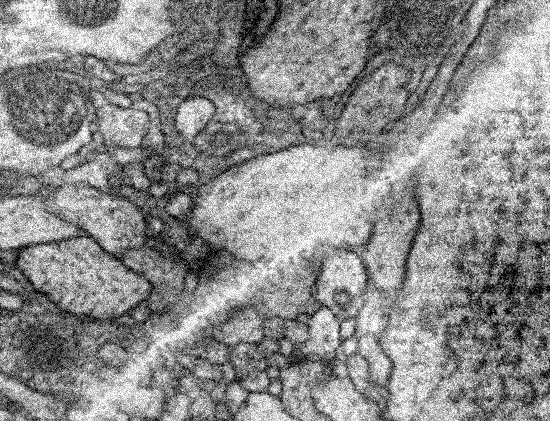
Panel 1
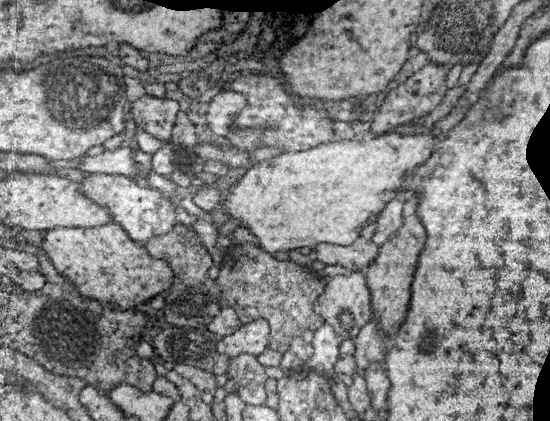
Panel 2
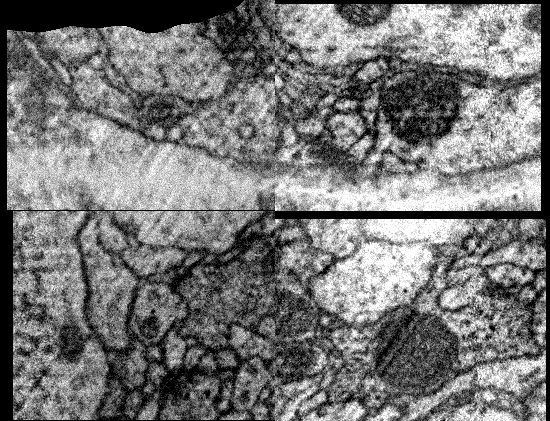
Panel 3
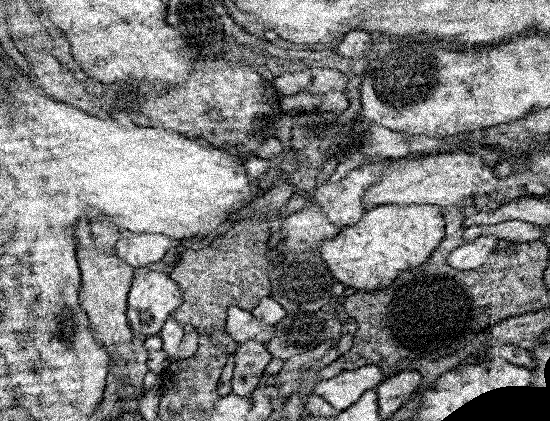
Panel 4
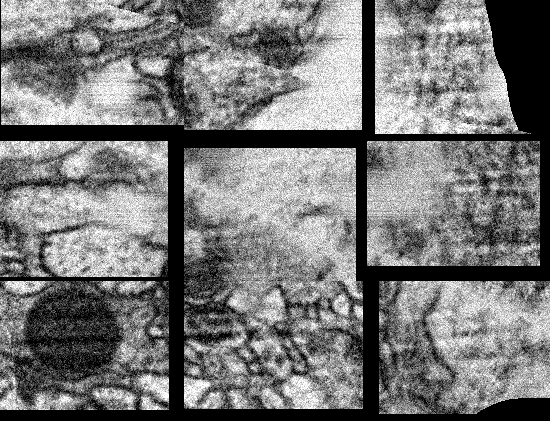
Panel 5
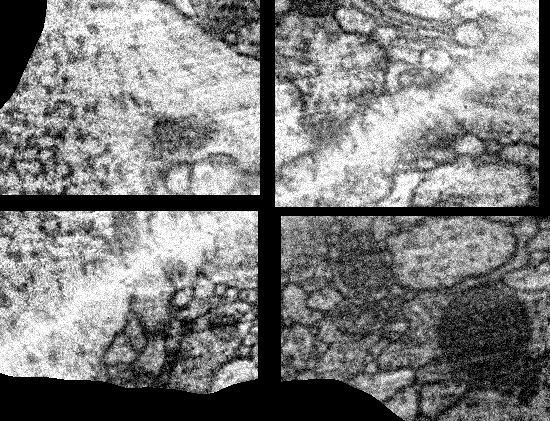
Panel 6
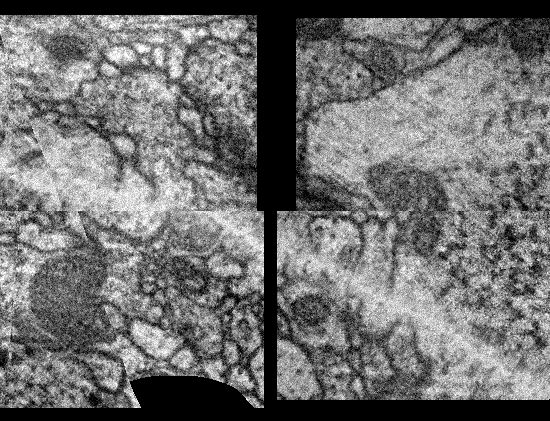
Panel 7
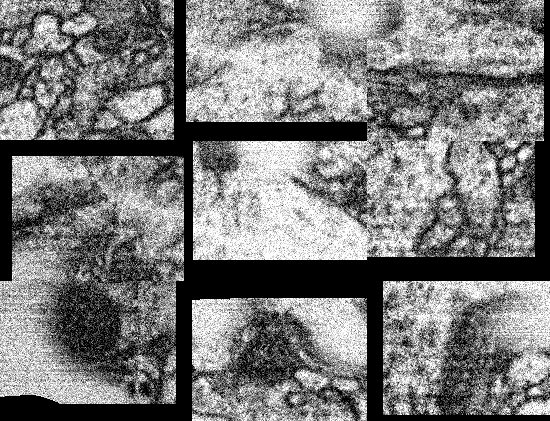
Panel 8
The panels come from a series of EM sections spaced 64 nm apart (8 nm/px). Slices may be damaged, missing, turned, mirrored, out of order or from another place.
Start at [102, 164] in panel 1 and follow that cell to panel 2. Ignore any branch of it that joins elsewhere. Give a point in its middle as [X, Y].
[120, 163]

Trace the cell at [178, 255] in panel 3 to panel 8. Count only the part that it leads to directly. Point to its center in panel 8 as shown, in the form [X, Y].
[529, 369]

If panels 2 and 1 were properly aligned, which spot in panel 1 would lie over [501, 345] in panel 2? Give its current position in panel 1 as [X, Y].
[501, 317]

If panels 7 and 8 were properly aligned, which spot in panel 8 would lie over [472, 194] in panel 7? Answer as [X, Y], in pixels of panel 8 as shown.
[430, 325]

